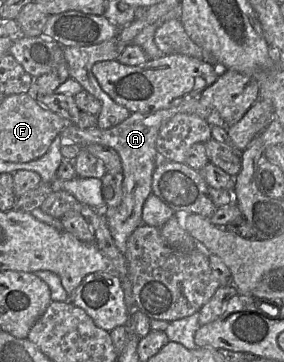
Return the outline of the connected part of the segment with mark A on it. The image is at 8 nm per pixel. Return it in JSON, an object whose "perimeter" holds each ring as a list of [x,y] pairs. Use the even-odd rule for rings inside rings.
{"perimeter":[[[190,99],[178,106],[158,110],[153,113],[131,113],[127,119],[120,124],[102,130],[99,128],[80,129],[74,124],[67,124],[61,131],[62,140],[77,144],[81,148],[90,144],[99,144],[114,149],[120,156],[123,169],[122,200],[116,207],[107,207],[104,213],[109,231],[118,250],[125,255],[127,242],[135,229],[143,224],[142,211],[146,199],[152,194],[152,176],[159,162],[156,150],[156,139],[161,128],[168,120],[179,113],[197,115],[212,124],[221,124],[216,121],[215,113],[209,107],[204,106],[200,99]]]}

